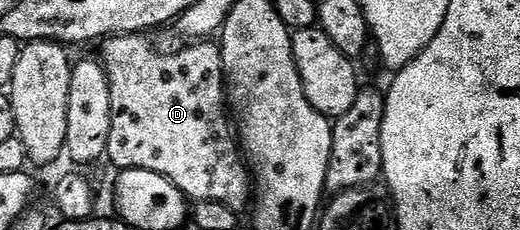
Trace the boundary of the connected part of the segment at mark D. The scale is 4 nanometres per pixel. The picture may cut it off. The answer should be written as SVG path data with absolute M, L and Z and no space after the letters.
M121 34L113 36L103 43L104 46L98 53L99 61L104 63L104 71L110 82L110 140L108 141L107 161L112 161L116 165L117 171L129 170L130 168L146 168L150 172L158 172L166 176L179 188L184 197L193 203L217 202L226 204L226 208L243 212L249 209L250 199L254 194L254 182L250 177L250 171L242 157L242 151L237 135L234 133L233 123L230 121L230 110L226 105L226 83L224 81L224 61L220 58L219 45L211 41L197 42L185 45L185 50L176 50L173 54L163 54L160 50L152 47L151 37L144 34Z

